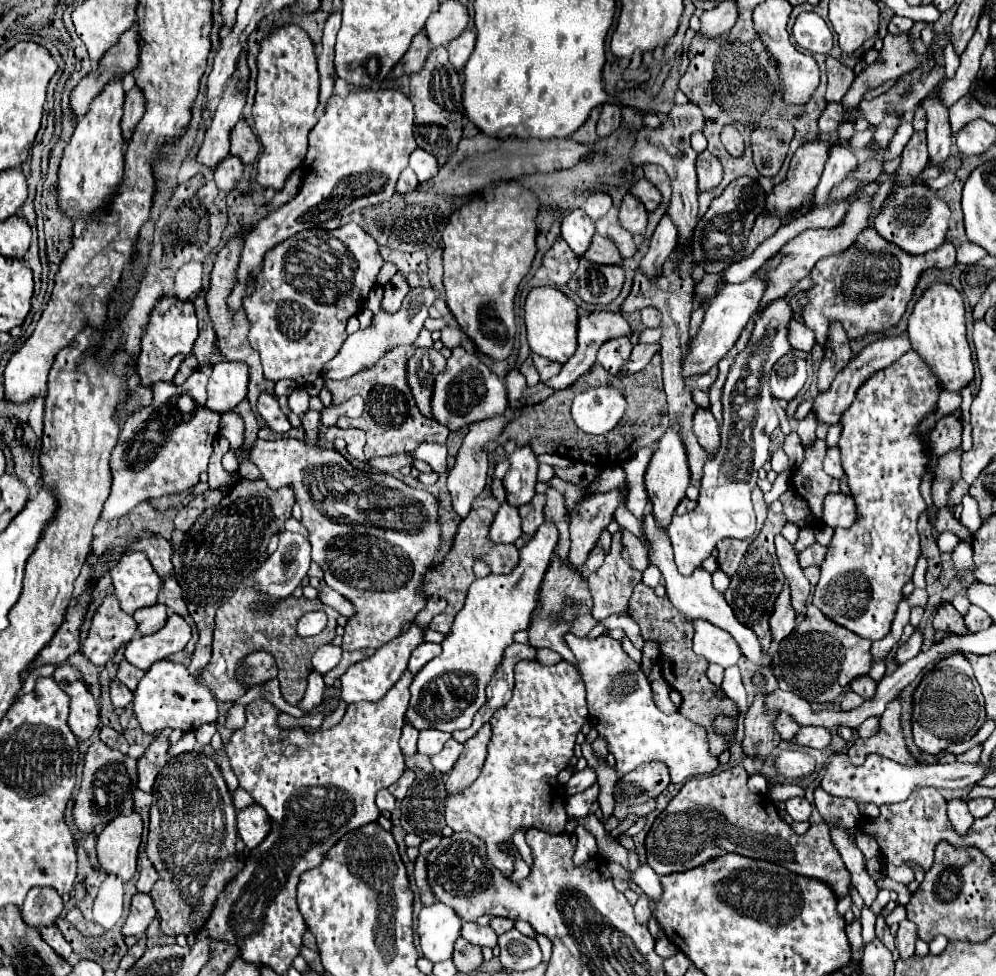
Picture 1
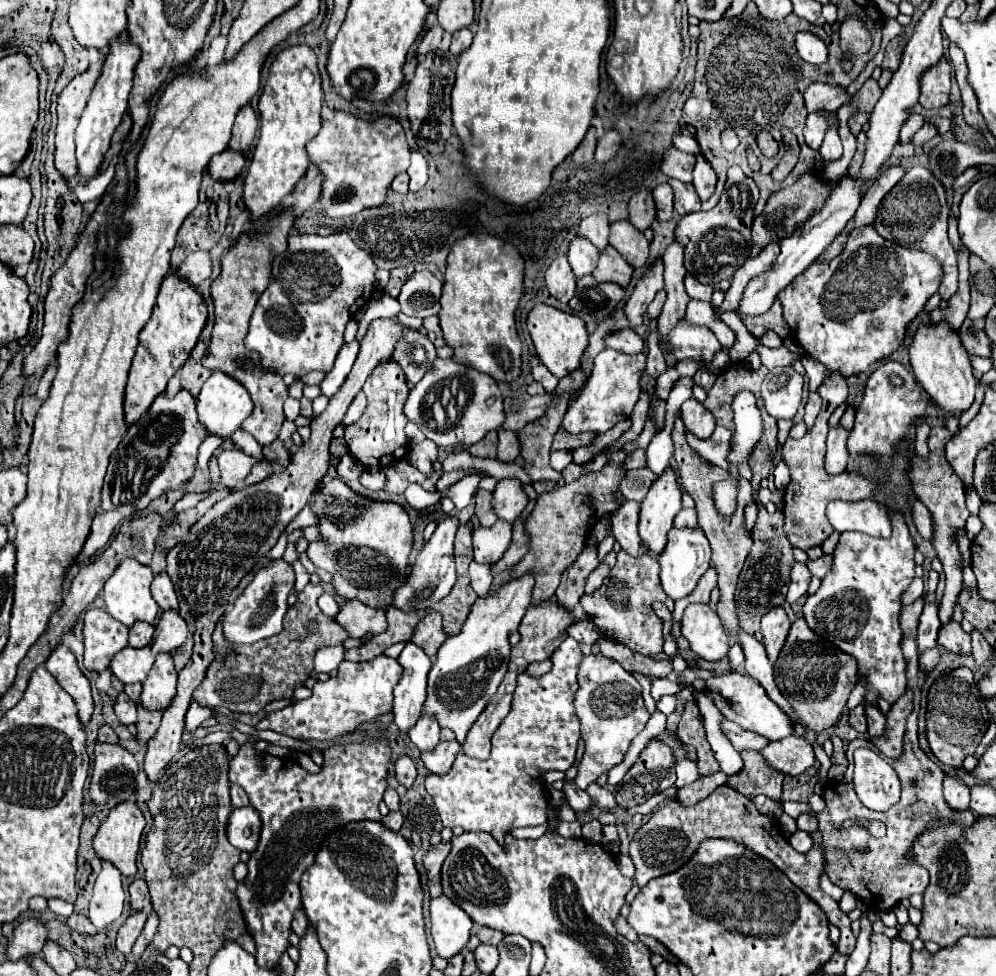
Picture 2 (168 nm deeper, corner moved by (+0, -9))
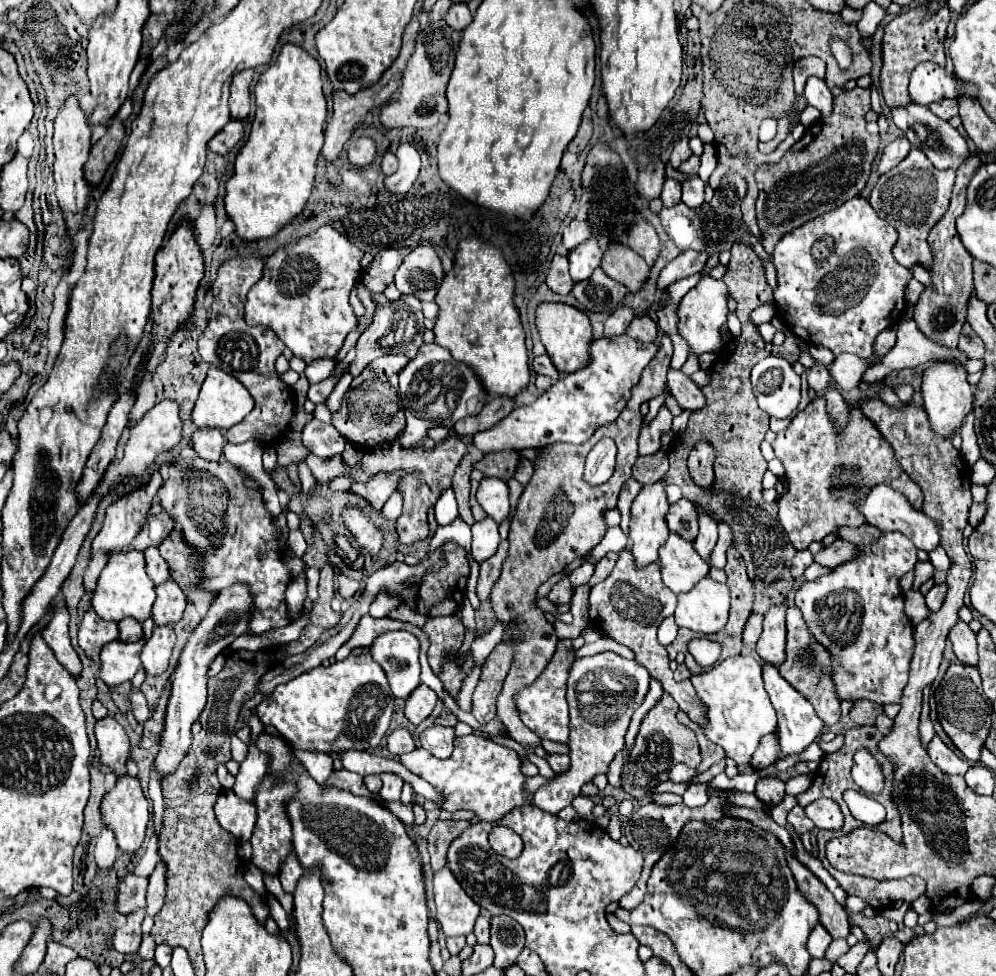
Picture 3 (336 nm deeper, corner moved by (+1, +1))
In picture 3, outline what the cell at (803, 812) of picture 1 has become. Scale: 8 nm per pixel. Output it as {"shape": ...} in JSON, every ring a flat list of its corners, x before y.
{"shape":[[819,798,813,804,805,808,807,816,815,822,817,828,827,828,827,830,839,830,843,826,843,812,837,806,837,802,829,798]]}

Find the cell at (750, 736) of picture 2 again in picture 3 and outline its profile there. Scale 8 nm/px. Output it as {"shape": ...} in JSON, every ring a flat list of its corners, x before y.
{"shape":[[623,550,619,554,619,560,609,574,607,580,591,588,589,598,589,624,597,626,605,636,617,640,619,644,625,644,629,650,633,650,635,660,643,664,651,678,659,680,663,690,673,696,673,700,679,704,679,708,693,720,701,724,701,704,697,704,697,694,693,684,689,682,675,682,673,672,669,668,669,656,665,646,657,642,657,628,659,624,675,612,675,600,677,596,663,584,659,564,649,564,645,568,637,568,633,564,633,556,629,550]]}

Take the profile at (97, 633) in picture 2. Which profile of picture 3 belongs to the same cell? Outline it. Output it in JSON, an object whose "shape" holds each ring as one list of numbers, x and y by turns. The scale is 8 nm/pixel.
{"shape":[[87,610,81,624,79,624,79,646,89,658,97,658,101,648,107,642,117,640,117,624,105,622,95,616,93,610]]}

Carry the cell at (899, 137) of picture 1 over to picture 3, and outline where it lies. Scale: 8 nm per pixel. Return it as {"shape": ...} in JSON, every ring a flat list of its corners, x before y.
{"shape":[[921,62,911,72,909,94,913,102,931,104,941,98,977,98,977,86,955,78,943,66,933,62]]}

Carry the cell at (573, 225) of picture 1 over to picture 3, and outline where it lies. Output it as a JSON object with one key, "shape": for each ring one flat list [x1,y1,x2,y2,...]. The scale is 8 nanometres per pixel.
{"shape":[[589,238,581,242,573,252,569,252,569,274,573,276,575,282,587,280,593,270,601,264,601,250,597,244,597,238]]}

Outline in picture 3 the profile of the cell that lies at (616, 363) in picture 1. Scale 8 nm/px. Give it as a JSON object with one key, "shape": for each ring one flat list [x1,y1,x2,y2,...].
{"shape":[[627,334,593,340,589,366,561,376,533,404,519,406,493,428,477,432,473,436,473,444,487,454,505,448,539,448,551,442,587,442,599,426,617,420,631,396,633,386,639,382,643,368,653,360,657,350,657,344,643,344]]}

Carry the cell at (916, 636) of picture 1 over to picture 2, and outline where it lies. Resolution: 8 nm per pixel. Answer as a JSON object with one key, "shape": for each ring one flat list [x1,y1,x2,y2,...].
{"shape":[[926,604,926,606,924,606,924,612,922,612,922,616,920,616,918,636,916,636,916,644,918,644,918,652,920,652,920,654,936,646,938,630,940,630,938,606,936,606,936,604]]}

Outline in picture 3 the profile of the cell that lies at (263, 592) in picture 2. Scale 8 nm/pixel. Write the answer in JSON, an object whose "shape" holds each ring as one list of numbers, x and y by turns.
{"shape":[[235,584,233,588,225,588,225,592,219,592,209,612,205,614,205,618,195,626,195,630,187,638,187,644,183,646,181,656,179,656,179,664,175,672,171,674,171,696,167,702,167,712,165,712,165,728,159,734,161,738,159,754,153,760,153,768,157,770,159,780,175,772,181,760,185,758,187,750,191,748,193,744,191,726,199,718,207,702,209,666,223,648,227,648,237,636,247,632,247,622,249,622,249,594,245,592,243,584]]}

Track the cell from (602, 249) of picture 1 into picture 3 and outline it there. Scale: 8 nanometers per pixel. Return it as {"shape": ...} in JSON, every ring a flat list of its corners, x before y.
{"shape":[[609,244,601,268,609,278,621,282,629,292,637,292,649,278,649,266,645,260,623,244]]}

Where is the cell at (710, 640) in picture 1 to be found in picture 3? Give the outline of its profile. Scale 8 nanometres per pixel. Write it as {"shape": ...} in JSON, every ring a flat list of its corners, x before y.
{"shape":[[711,576,699,580,699,584,677,596,675,622,699,634,719,632,729,614,729,588,715,582]]}

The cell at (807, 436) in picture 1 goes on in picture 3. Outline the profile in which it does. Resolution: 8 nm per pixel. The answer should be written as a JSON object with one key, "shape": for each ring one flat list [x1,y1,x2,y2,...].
{"shape":[[815,364,807,370,807,380,809,380,809,386,815,388,817,392,825,390,829,386,829,370,823,364]]}

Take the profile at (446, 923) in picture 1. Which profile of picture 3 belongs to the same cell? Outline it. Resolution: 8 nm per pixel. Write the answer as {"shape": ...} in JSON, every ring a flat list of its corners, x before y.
{"shape":[[449,868,437,870,433,886,435,886,437,920,445,936,463,936,473,932,481,906,467,896,461,884,457,884,455,874]]}

